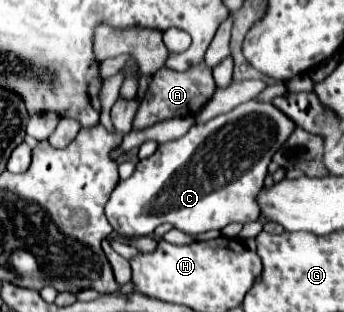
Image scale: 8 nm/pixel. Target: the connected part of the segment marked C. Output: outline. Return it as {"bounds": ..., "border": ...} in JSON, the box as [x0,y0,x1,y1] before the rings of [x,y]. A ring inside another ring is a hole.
{"bounds":[105,100,297,238],"border":[[[261,100],[243,102],[231,112],[215,116],[205,124],[195,122],[185,136],[159,144],[153,156],[139,160],[133,176],[121,180],[115,186],[105,206],[107,220],[111,222],[115,232],[127,238],[149,236],[163,222],[169,222],[189,234],[201,234],[207,230],[223,230],[229,222],[245,224],[251,220],[259,220],[261,210],[255,198],[263,190],[267,166],[273,154],[287,142],[295,128],[297,126],[291,122],[291,118],[287,118],[277,106]]]}

